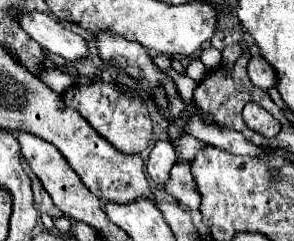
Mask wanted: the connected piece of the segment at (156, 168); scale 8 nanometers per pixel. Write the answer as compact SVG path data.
M167 140L157 142L153 146L153 150L149 152L149 160L147 160L149 176L157 184L165 184L169 180L169 170L175 164L175 160L177 160L177 156L175 156L175 148L171 146L171 142L167 142Z

